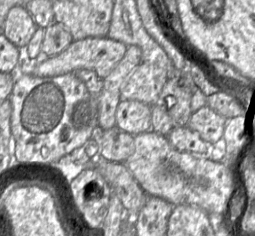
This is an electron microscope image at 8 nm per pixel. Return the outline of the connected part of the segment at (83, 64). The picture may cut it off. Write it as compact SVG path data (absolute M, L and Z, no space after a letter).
M107 36L74 40L61 53L52 57L41 57L31 67L31 73L38 77L53 77L89 69L104 79L123 58L127 47Z

